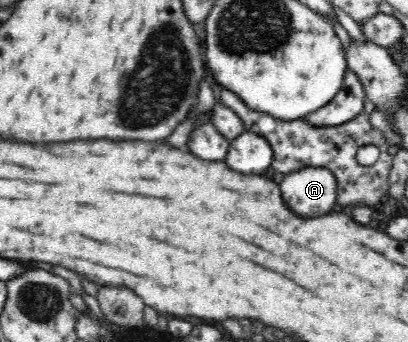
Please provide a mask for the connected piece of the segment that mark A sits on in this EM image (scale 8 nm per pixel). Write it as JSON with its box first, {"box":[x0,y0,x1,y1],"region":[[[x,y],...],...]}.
{"box":[280,167,338,216],"region":[[[328,167],[301,168],[284,175],[280,184],[286,202],[302,216],[326,214],[337,208],[338,178]]]}

